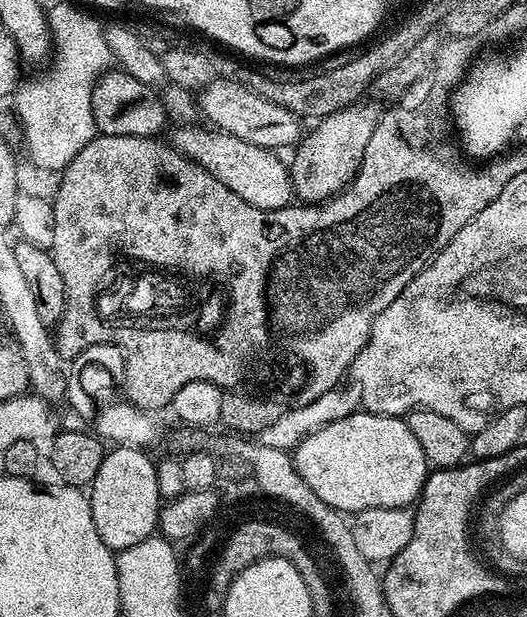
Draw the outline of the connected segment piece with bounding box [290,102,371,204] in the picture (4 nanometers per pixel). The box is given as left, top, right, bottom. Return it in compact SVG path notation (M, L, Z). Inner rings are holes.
M353 102L346 110L323 119L311 138L299 141L298 146L301 148L316 148L316 152L312 152L312 160L316 160L316 168L320 168L320 172L304 172L304 164L290 164L293 191L303 203L320 204L332 198L330 184L344 184L346 178L355 178L360 171L364 147L371 136L370 120L362 120L362 124L358 124L358 110L361 105Z

